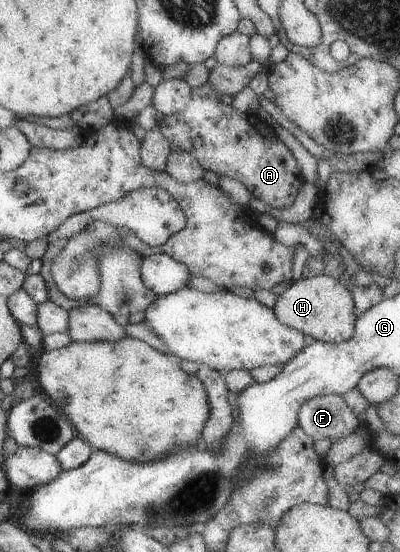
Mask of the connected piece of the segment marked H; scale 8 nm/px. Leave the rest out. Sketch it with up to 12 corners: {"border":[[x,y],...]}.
{"border":[[340,277],[295,280],[272,310],[321,343],[353,335],[351,292]]}

